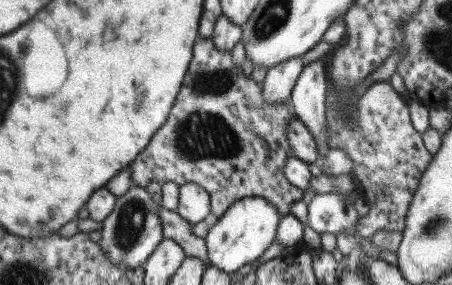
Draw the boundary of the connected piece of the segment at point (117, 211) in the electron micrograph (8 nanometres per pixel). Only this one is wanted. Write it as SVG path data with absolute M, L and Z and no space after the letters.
M131 185L127 192L116 197L113 210L101 221L99 247L111 263L123 263L135 268L142 265L163 240L159 221L160 202L153 200L144 188Z

